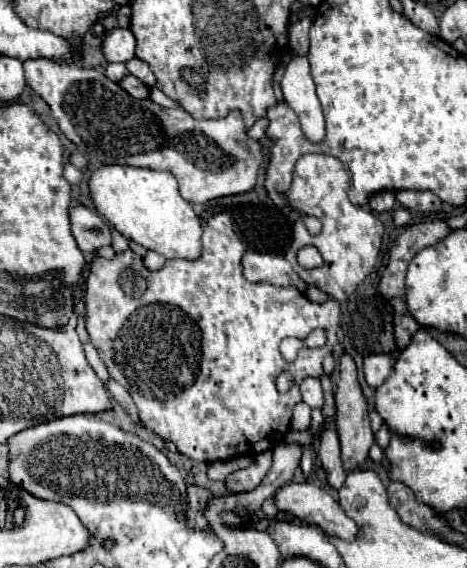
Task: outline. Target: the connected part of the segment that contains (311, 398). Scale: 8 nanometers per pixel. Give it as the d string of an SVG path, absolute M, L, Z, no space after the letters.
M306 377L306 379L300 383L300 395L302 395L302 401L304 401L306 405L322 409L324 397L322 397L320 379L316 379L316 377Z

